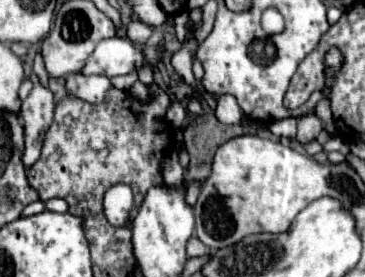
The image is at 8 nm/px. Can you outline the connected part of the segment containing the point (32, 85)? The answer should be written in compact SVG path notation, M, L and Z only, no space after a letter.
M32 74L30 80L24 80L20 86L20 100L24 100L30 94L22 102L22 110L20 110L24 132L26 132L26 148L22 154L22 162L26 168L30 168L40 158L40 150L42 150L42 142L44 142L44 130L50 128L50 122L54 116L52 90L42 86L36 74Z

